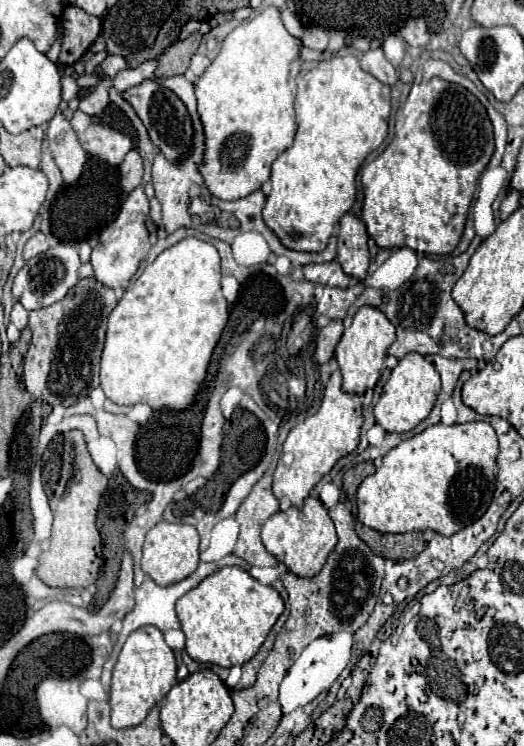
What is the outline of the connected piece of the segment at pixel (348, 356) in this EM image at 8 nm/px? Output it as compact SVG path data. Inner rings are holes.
M360 307L358 309L352 325L344 331L344 335L338 341L336 351L334 351L340 375L344 379L344 383L342 383L344 393L364 395L368 389L372 389L378 383L382 369L384 369L386 351L394 343L394 339L396 339L394 325L386 319L386 315L382 311L378 311L376 307Z

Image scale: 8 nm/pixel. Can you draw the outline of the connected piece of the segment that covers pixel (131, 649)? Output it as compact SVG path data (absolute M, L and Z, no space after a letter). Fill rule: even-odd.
M152 625L136 629L126 639L112 675L112 689L110 689L112 727L128 729L140 725L150 713L150 709L156 703L160 703L174 685L176 685L176 659L172 649L164 643L164 635Z

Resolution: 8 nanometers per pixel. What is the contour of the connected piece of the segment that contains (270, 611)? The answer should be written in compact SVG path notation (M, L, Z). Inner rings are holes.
M224 567L208 575L176 603L176 615L186 635L186 653L198 663L220 667L244 665L250 661L282 611L284 601L278 591L258 583L240 567Z

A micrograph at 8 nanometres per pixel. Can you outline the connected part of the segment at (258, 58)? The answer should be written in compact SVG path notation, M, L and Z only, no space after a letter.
M266 7L262 13L238 25L222 43L220 55L212 61L206 73L194 83L198 99L198 115L204 127L204 159L198 167L210 195L234 201L260 189L270 177L272 161L292 145L296 133L294 97L296 97L296 77L300 73L300 41L292 37L280 19L276 7Z

